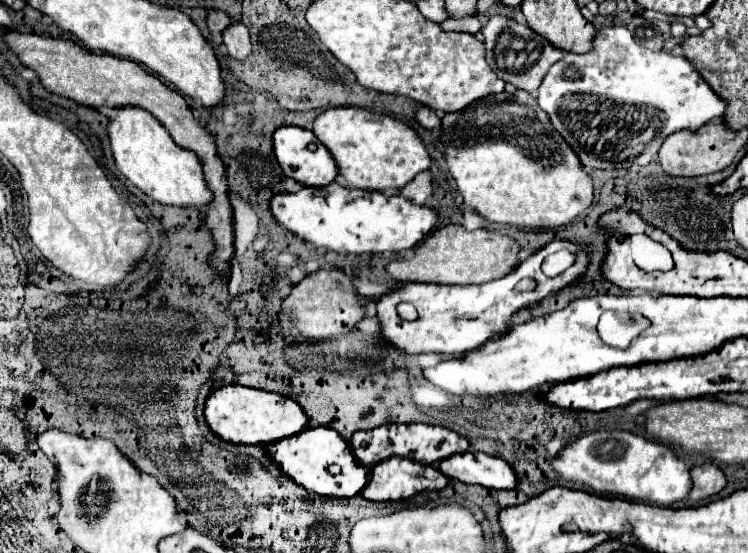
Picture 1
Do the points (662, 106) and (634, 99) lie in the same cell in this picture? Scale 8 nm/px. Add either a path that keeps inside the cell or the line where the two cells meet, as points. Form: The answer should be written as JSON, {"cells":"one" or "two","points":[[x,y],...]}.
{"cells":"one","points":[[658,102]]}

